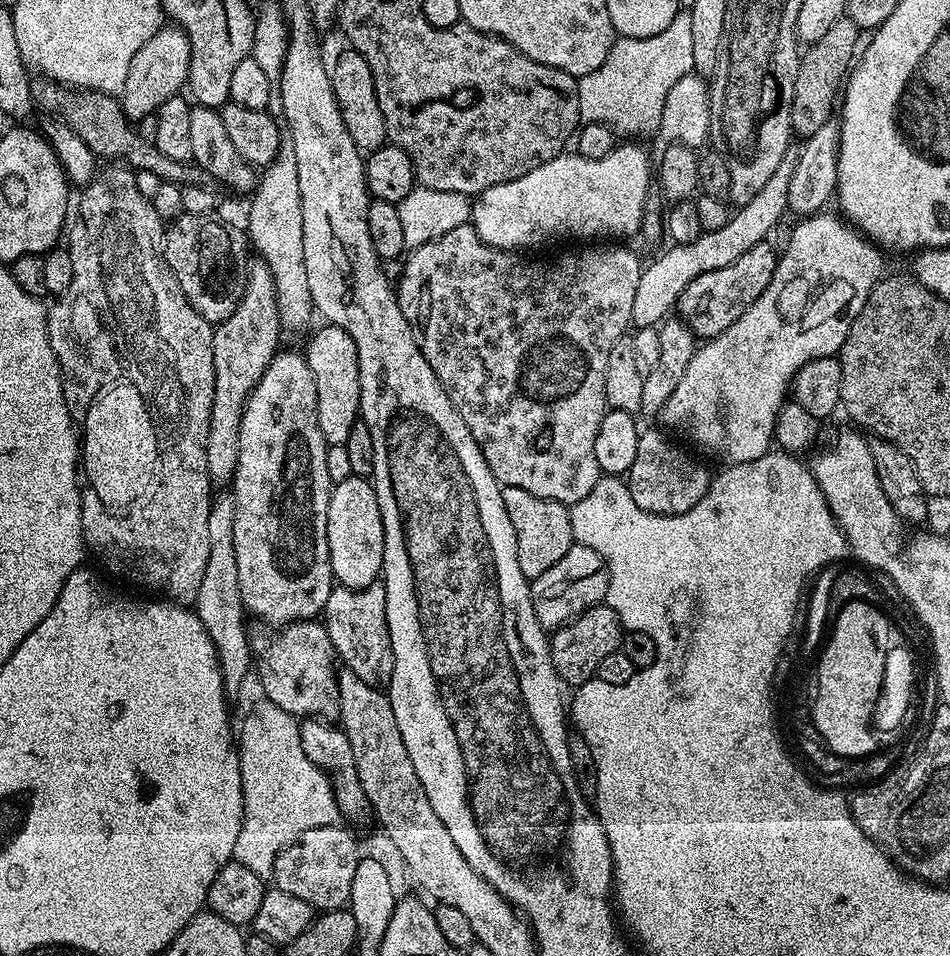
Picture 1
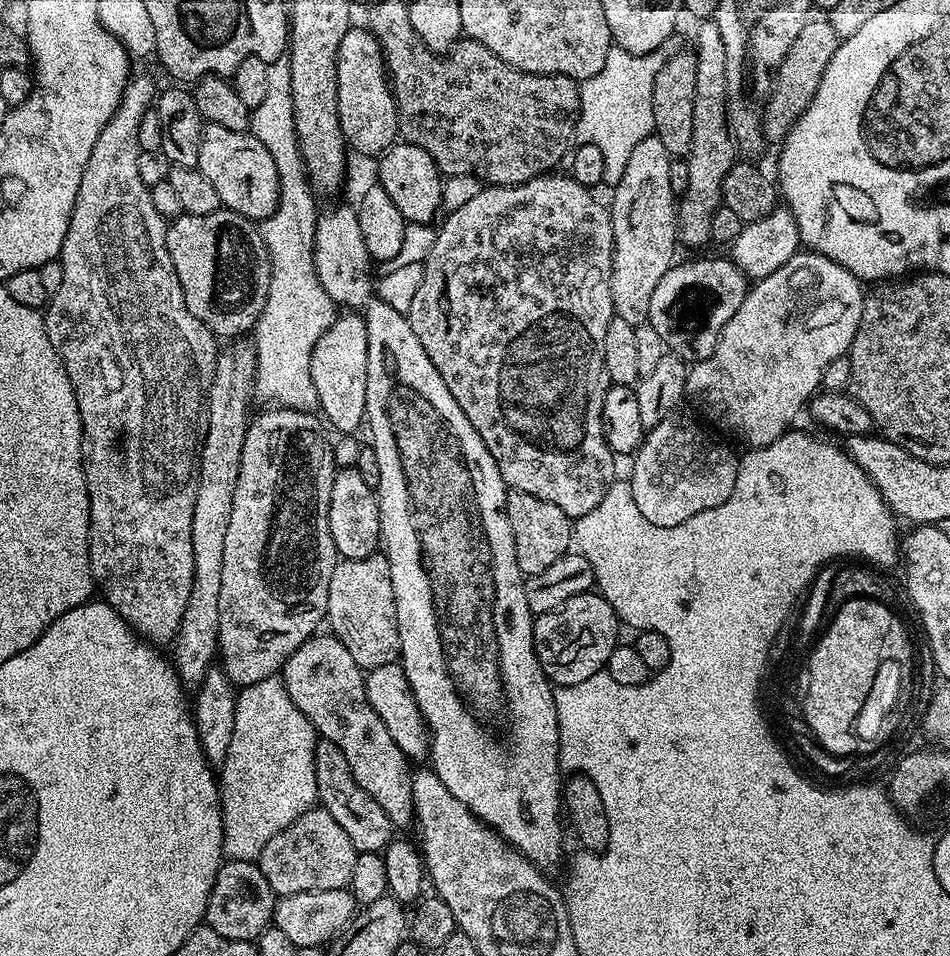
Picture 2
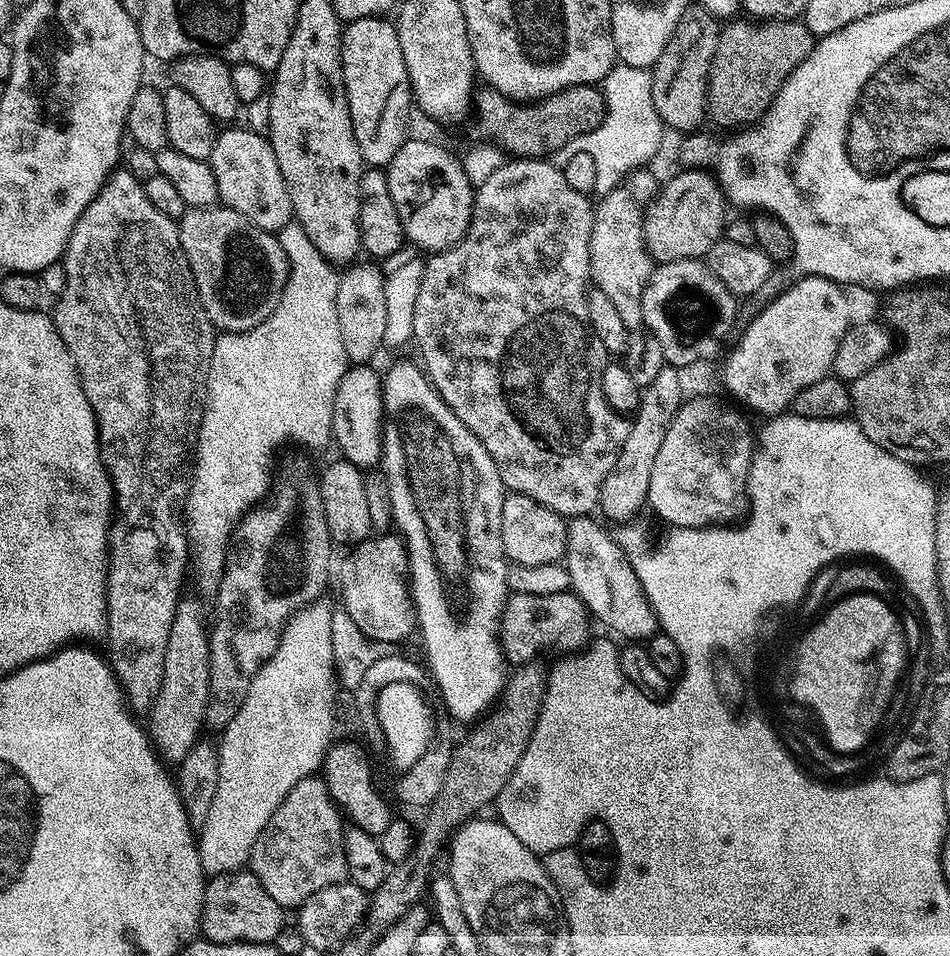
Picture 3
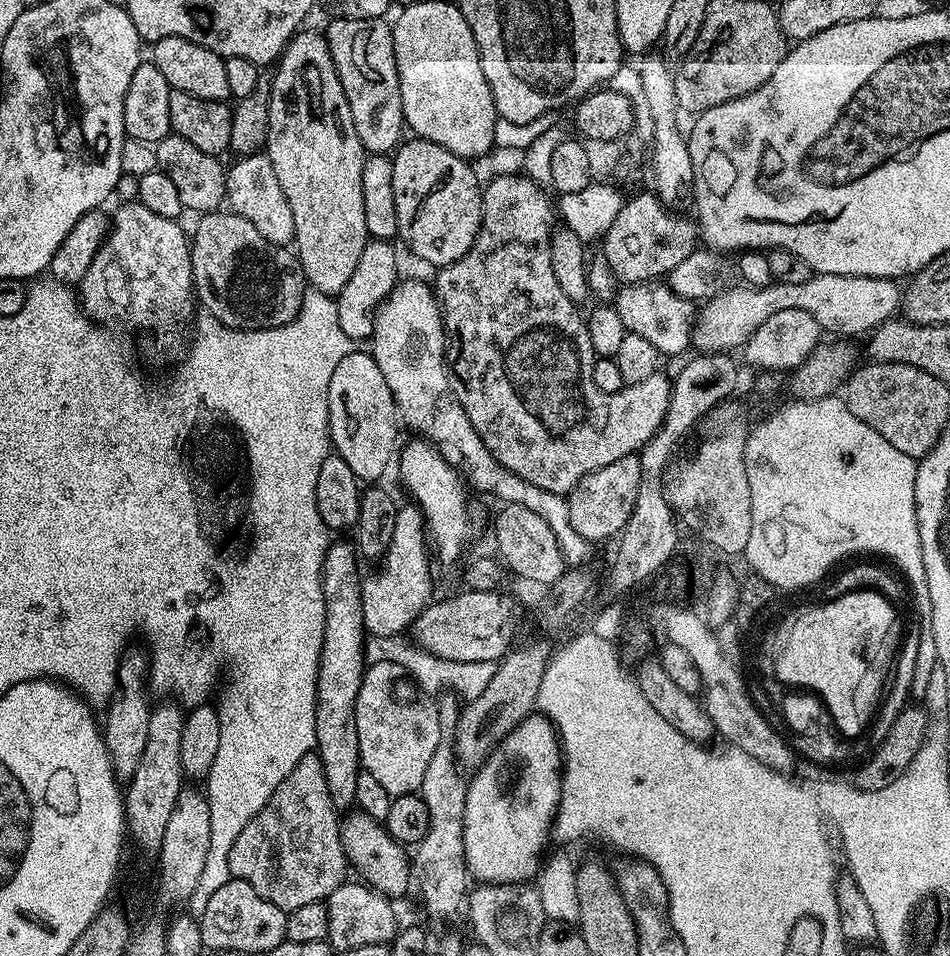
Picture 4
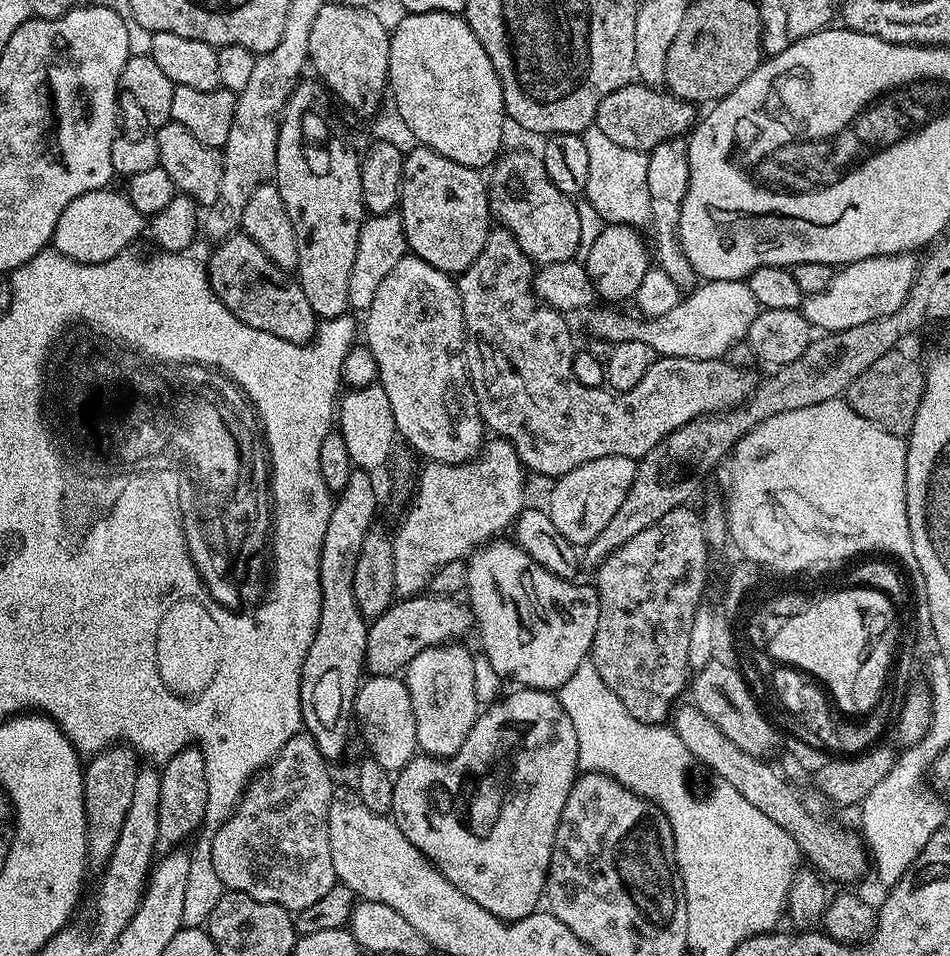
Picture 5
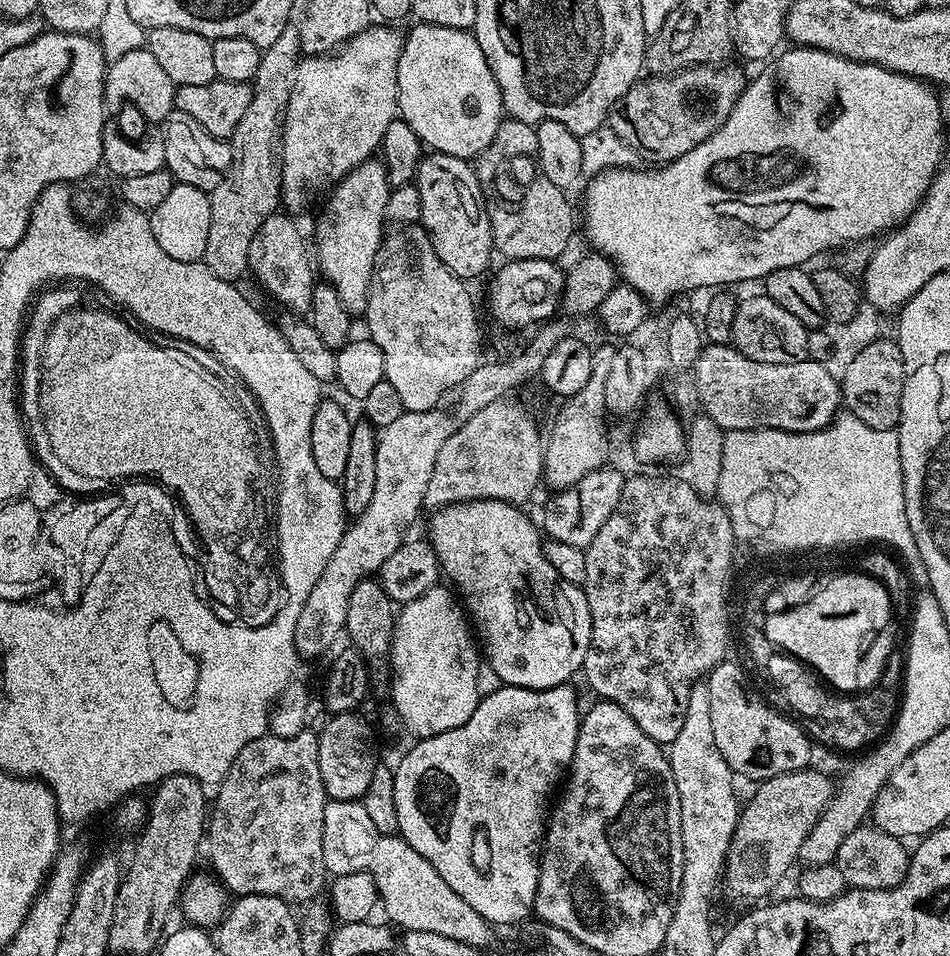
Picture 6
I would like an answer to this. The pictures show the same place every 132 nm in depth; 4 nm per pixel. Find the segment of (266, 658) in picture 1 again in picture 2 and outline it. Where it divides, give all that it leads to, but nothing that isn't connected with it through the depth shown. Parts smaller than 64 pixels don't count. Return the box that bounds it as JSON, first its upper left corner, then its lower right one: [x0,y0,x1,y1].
[282,634,414,830]

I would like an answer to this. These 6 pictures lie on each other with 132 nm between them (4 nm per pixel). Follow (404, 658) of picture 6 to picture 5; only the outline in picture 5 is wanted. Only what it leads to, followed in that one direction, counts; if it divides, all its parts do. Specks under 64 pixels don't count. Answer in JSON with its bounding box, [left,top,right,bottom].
[402,643,478,758]

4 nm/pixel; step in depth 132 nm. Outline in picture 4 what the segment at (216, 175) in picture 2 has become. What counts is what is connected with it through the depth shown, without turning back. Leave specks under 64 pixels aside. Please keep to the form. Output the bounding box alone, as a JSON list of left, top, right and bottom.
[225,154,296,246]

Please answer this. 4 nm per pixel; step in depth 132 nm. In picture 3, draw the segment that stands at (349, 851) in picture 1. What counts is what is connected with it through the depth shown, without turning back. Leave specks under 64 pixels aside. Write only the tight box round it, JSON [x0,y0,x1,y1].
[250,775,348,910]

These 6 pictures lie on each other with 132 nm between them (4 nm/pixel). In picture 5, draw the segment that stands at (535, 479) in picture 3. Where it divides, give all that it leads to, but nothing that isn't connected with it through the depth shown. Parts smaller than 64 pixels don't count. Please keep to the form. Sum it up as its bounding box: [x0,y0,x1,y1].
[458,226,754,478]

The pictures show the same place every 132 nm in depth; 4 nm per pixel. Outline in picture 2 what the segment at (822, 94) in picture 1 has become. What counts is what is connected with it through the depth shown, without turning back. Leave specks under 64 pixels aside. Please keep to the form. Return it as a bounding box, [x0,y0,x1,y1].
[764,18,841,142]

